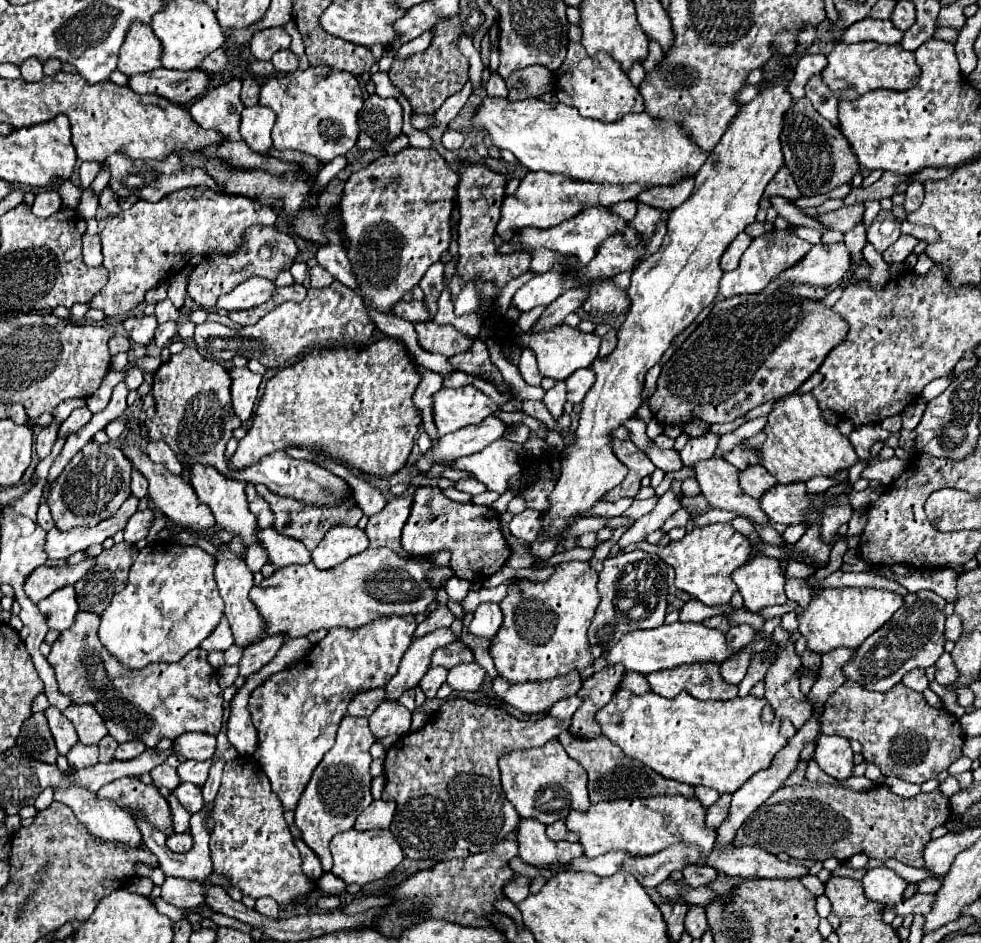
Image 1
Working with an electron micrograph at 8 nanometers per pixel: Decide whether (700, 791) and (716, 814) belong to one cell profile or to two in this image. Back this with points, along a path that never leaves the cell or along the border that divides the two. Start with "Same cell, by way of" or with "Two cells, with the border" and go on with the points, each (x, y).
Two cells, with the border (706, 809), (715, 804), (717, 801), (719, 801), (722, 795)

